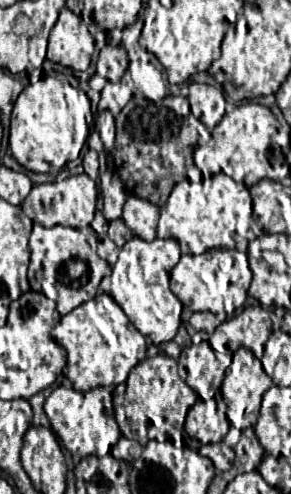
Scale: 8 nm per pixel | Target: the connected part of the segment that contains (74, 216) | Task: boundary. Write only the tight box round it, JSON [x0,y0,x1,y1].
[21,174,96,228]

